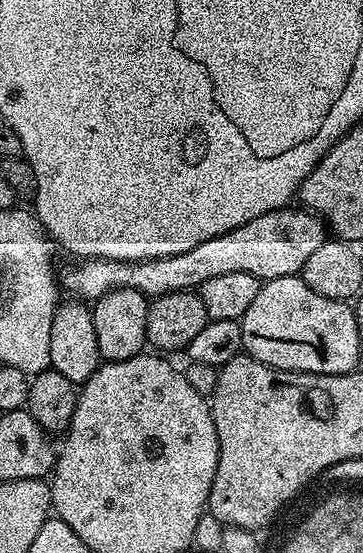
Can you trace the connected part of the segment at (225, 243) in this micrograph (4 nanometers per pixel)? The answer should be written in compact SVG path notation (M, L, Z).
M294 208L268 211L244 223L244 227L236 227L216 239L192 247L192 251L184 251L184 255L136 262L83 260L67 275L66 289L75 298L93 303L113 289L135 289L153 299L162 293L197 290L208 279L216 279L216 275L247 273L268 282L277 277L301 274L311 254L328 240L328 229L322 218L313 212Z

